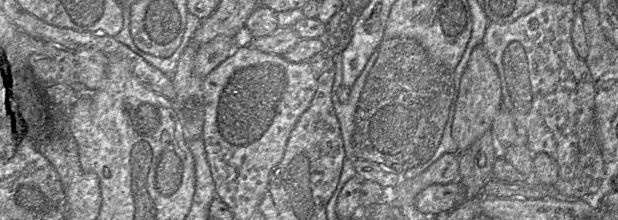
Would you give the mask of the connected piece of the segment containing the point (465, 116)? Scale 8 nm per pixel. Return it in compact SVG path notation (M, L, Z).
M482 44L471 53L460 82L460 92L452 124L452 137L460 152L467 150L489 130L502 109L501 81L496 66Z

